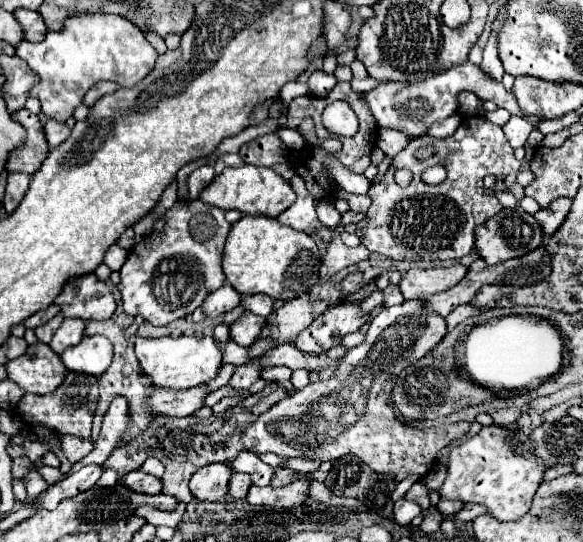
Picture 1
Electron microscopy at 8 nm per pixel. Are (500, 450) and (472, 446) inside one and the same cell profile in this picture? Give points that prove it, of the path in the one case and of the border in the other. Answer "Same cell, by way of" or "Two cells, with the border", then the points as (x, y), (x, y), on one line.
Same cell, by way of (486, 451)

